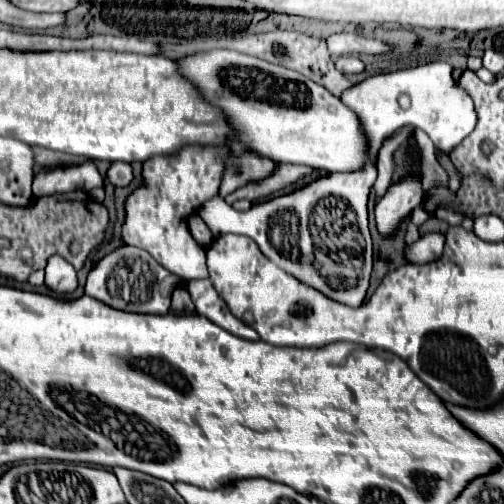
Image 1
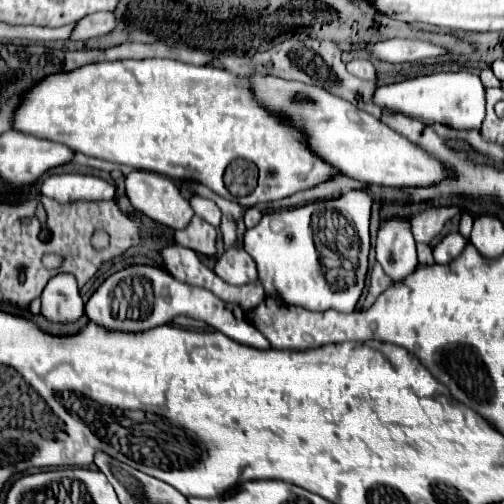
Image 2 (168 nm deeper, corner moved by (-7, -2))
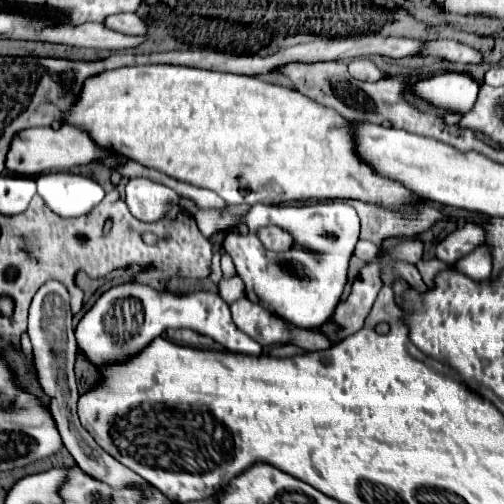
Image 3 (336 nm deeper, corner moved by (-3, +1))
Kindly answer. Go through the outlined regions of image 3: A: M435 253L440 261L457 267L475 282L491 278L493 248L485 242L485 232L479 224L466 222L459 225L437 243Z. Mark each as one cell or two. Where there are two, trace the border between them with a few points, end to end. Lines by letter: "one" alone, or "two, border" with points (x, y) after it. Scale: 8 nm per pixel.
A: two, border (485, 242), (481, 242), (460, 258), (455, 265)

